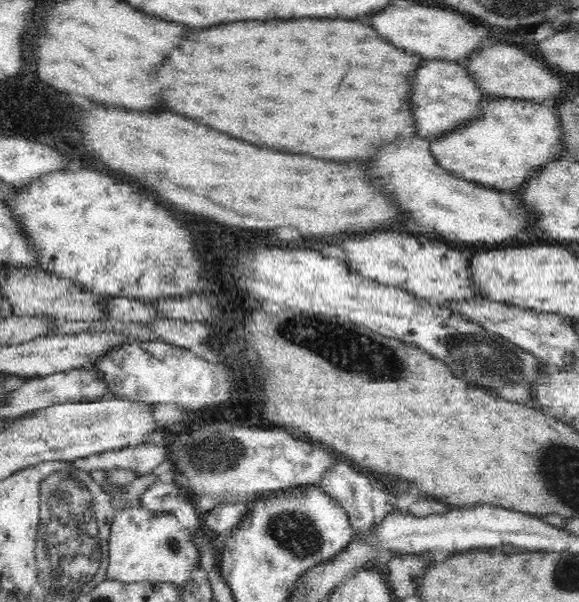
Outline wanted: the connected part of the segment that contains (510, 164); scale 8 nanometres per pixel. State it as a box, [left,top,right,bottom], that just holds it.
[430,98,562,193]

